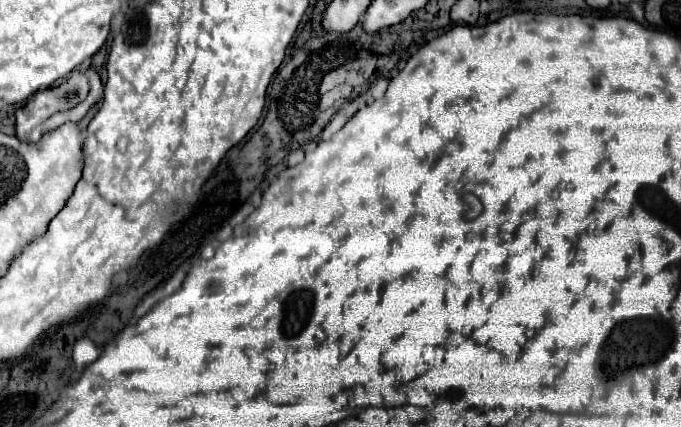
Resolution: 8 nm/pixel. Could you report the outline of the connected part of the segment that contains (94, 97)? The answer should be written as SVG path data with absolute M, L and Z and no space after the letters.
M87 69L87 71L73 71L65 83L57 85L57 87L49 87L49 89L43 89L43 91L37 91L25 107L17 109L15 117L17 117L17 125L15 125L15 131L17 131L17 137L21 141L31 141L31 143L37 143L45 133L57 129L59 125L67 123L67 121L81 121L85 117L85 113L91 109L91 105L95 105L103 95L103 89L101 89L101 79L99 75L93 71L93 69Z

